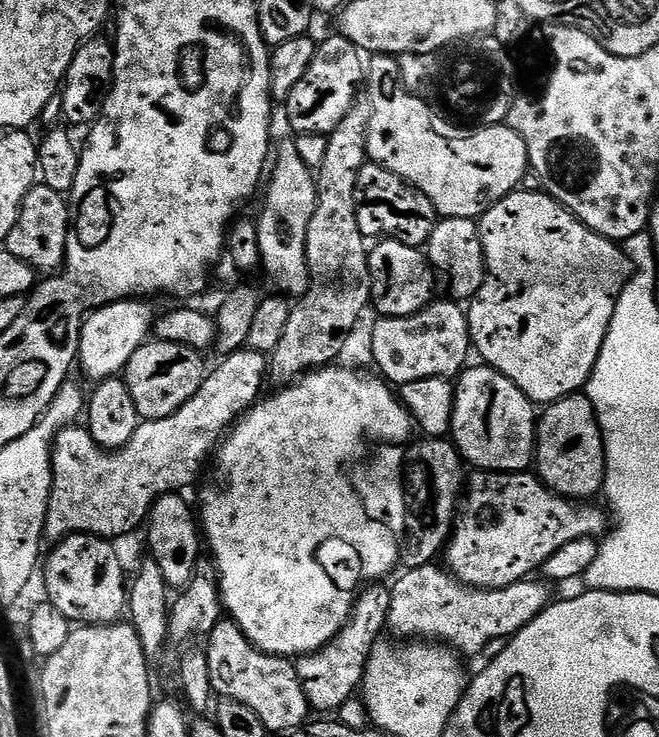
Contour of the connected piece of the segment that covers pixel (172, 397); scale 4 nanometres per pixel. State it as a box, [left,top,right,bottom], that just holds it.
[122,338,206,421]

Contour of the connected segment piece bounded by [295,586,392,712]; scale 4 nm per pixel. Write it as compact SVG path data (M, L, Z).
M368 586L357 595L348 621L342 626L330 643L317 652L311 652L295 661L296 673L302 690L308 699L309 709L332 712L340 708L364 683L364 671L372 648L381 639L380 631L385 631L390 610L391 591L384 586Z

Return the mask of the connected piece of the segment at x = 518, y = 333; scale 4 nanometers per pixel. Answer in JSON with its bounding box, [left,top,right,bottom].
[466,190,618,406]

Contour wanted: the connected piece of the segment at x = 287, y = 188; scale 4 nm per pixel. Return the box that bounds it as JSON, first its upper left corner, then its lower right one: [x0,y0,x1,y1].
[256,138,317,298]

